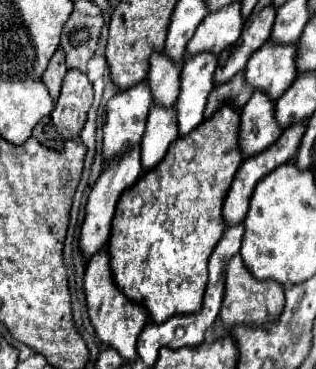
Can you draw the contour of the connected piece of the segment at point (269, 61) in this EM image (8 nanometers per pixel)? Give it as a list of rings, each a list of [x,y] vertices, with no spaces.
[[[266,41],[246,65],[248,85],[266,91],[272,99],[278,99],[296,79],[296,55],[298,45],[270,47],[270,41]]]

